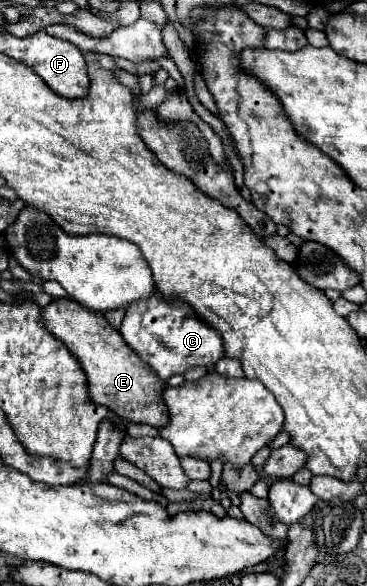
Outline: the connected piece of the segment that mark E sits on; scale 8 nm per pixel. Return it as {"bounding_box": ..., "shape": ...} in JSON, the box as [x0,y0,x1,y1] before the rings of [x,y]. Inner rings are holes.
{"bounding_box":[43,300,169,430],"shape":[[[55,300],[43,308],[43,322],[47,330],[61,338],[81,362],[93,402],[107,406],[119,418],[149,424],[157,430],[169,422],[169,412],[165,410],[165,402],[161,398],[165,382],[161,382],[161,378],[157,378],[157,374],[153,374],[153,370],[149,370],[149,366],[145,366],[145,362],[141,362],[129,346],[125,346],[119,330],[109,326],[103,314],[85,310],[85,306],[73,300]]]}

